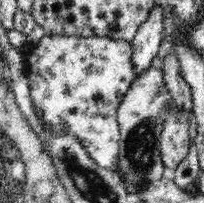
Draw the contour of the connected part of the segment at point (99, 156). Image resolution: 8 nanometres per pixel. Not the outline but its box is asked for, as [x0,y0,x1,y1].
[22,36,134,172]

